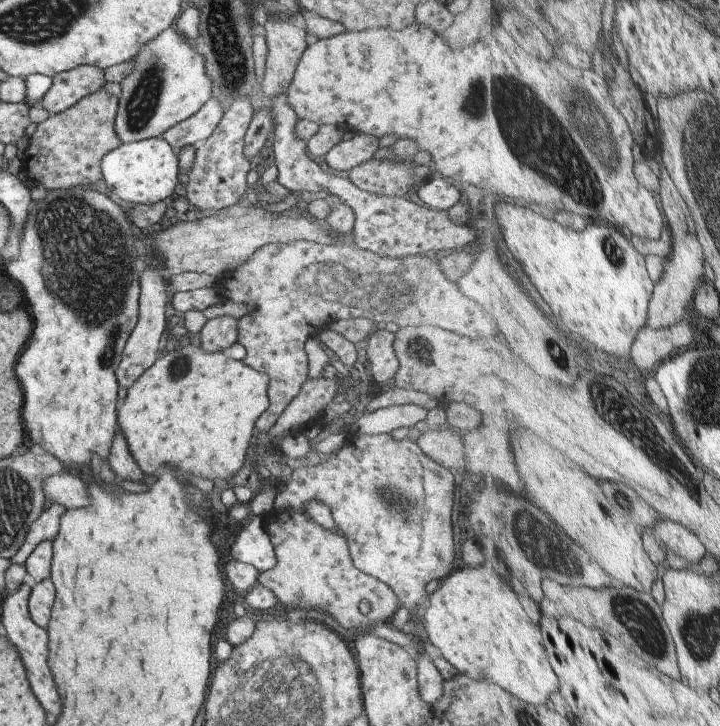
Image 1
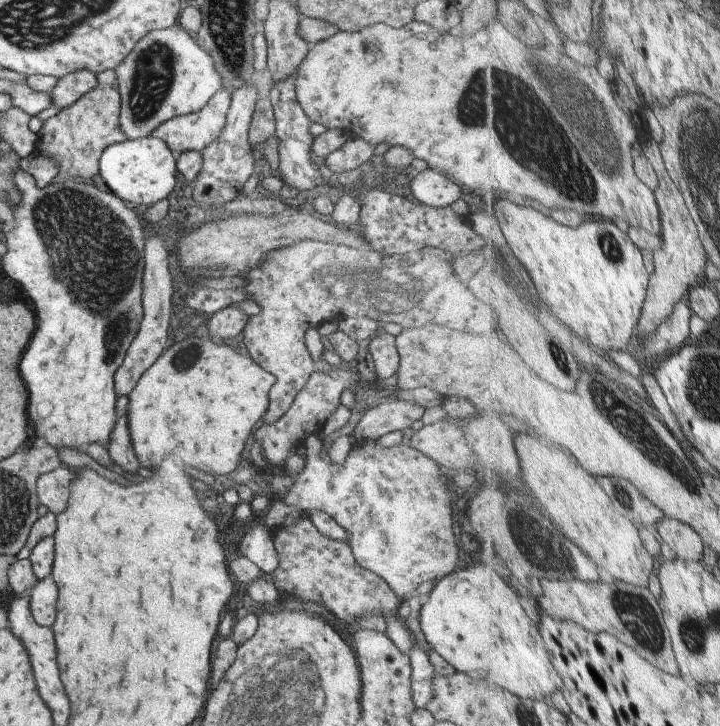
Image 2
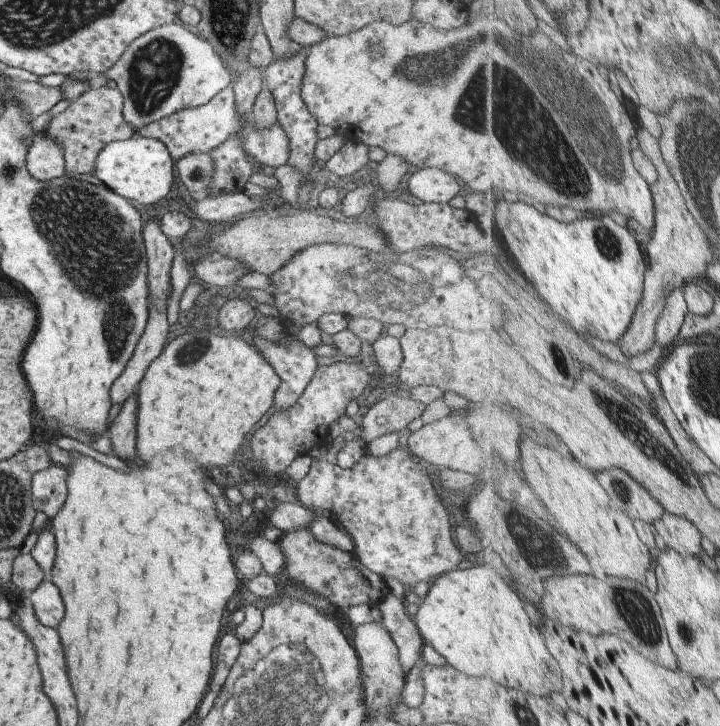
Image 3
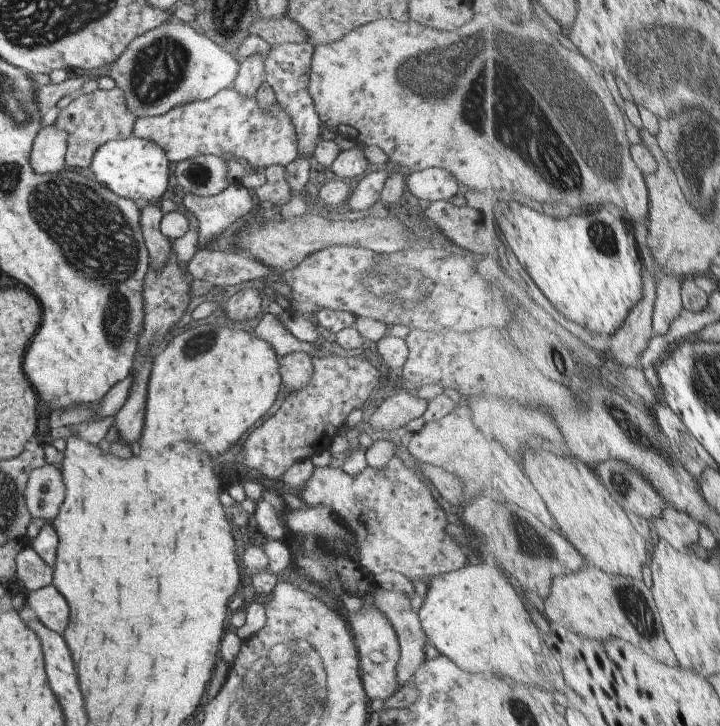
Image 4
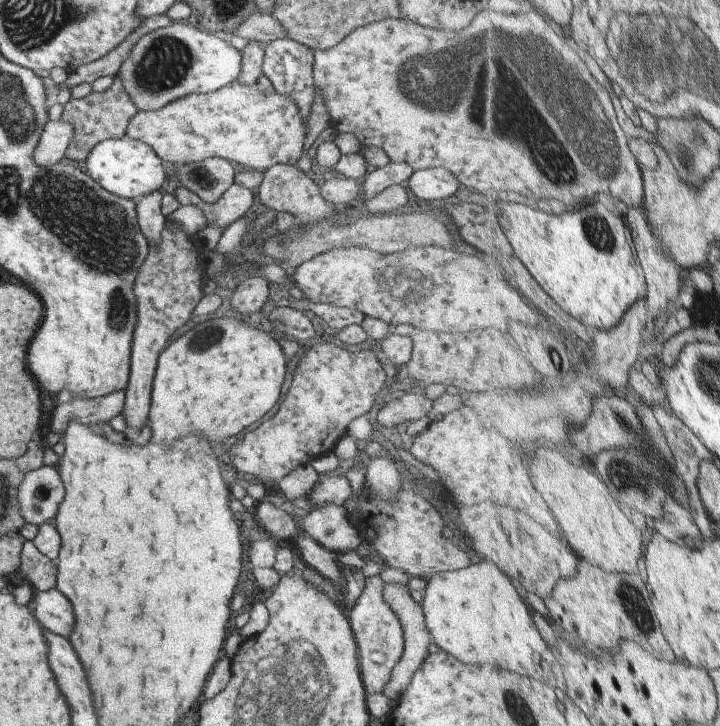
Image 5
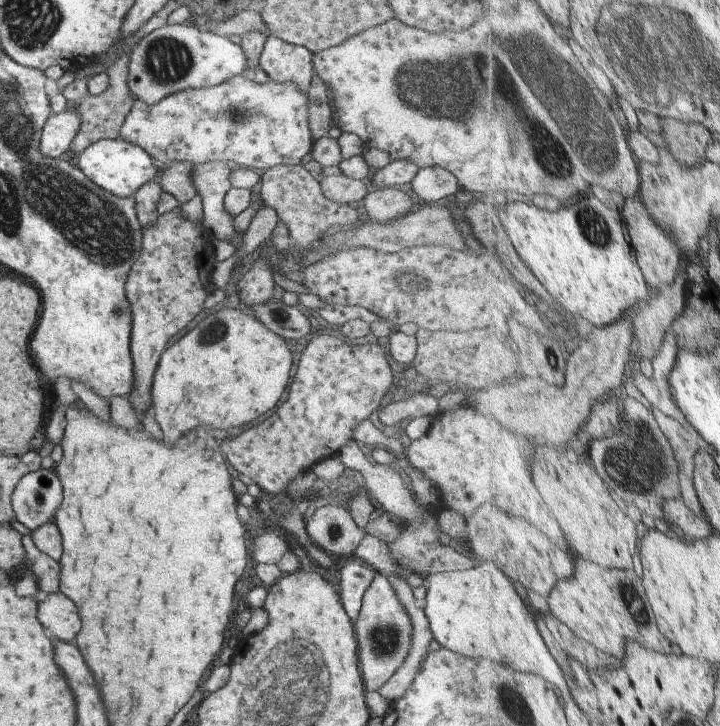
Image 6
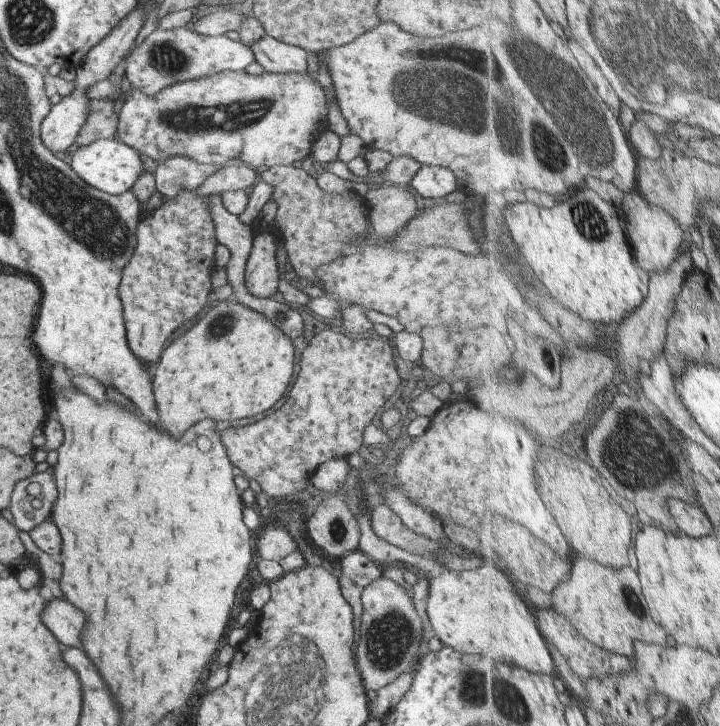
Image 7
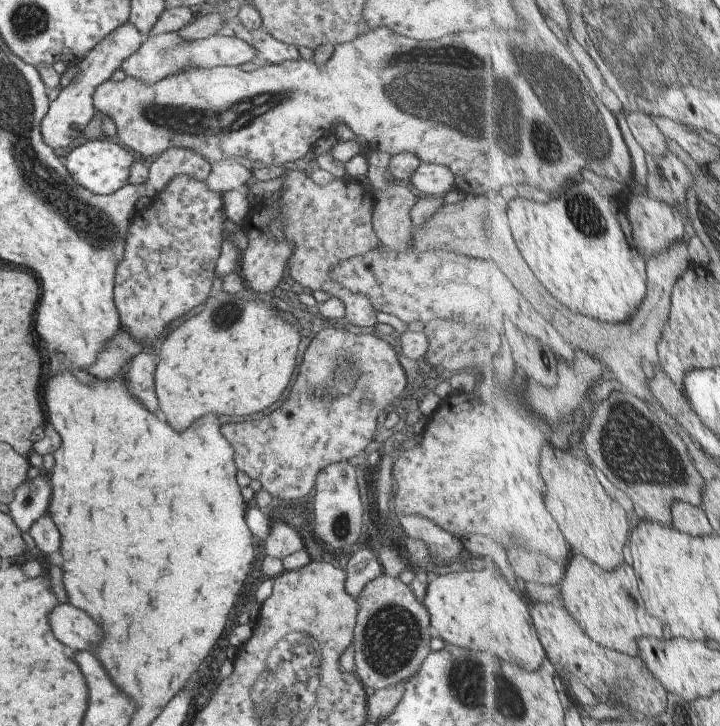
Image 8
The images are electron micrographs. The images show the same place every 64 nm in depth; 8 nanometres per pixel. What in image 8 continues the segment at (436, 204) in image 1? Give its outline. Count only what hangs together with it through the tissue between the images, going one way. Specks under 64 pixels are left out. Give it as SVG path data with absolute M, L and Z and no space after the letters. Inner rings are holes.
M422 163L410 182L422 195L441 196L457 188L454 174L448 168L435 163Z

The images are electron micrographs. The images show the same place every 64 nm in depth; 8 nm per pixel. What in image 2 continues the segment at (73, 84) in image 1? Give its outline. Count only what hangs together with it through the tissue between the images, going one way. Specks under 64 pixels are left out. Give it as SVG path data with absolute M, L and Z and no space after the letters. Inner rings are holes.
M80 69L57 79L49 95L52 106L61 109L74 105L81 96L99 86L97 73L88 69Z

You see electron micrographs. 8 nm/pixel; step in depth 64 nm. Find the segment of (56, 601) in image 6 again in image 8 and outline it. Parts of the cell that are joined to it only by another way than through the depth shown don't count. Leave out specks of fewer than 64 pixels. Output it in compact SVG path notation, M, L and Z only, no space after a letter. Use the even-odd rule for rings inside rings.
M58 604L50 612L48 622L54 636L72 650L90 650L100 640L100 628L92 618L70 604Z

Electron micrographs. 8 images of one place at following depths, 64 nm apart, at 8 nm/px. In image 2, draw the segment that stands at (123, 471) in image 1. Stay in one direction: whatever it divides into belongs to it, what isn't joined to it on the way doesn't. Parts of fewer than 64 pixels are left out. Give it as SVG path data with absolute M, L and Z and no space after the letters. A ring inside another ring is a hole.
M128 416L117 420L112 431L107 453L111 456L112 463L120 466L124 472L134 474L138 470L138 460L132 452L131 436L129 433Z

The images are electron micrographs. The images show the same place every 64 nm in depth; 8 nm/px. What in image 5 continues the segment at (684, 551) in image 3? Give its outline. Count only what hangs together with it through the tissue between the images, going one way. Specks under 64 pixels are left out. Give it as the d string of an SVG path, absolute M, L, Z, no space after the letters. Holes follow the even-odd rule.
M671 493L664 503L664 516L651 522L654 529L675 543L683 543L683 538L702 541L702 532L698 523L694 522L693 512L678 502Z

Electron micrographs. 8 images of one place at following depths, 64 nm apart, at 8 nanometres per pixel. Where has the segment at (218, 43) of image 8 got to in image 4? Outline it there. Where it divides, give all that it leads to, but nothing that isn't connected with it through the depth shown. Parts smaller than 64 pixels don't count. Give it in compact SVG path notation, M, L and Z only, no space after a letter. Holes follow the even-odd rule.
M171 19L130 42L128 48L108 68L107 76L122 89L127 109L138 120L165 115L174 107L212 98L218 91L232 87L238 76L239 64L238 58L200 33L194 23Z

